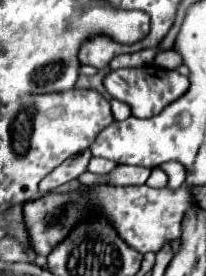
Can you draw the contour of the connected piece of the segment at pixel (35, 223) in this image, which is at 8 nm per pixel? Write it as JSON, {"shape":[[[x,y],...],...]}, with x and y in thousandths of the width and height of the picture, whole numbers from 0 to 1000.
{"shape":[[[466,670],[466,678],[388,678],[340,699],[233,699],[194,721],[126,728],[107,743],[117,822],[146,866],[146,888],[175,924],[233,931],[243,909],[291,888],[359,822],[476,779],[515,793],[553,837],[680,917],[767,909],[806,873],[845,873],[874,851],[883,786],[922,743],[922,699],[903,678],[864,692],[825,685],[738,685],[718,670],[631,670],[631,678],[563,678],[563,670]]]}

